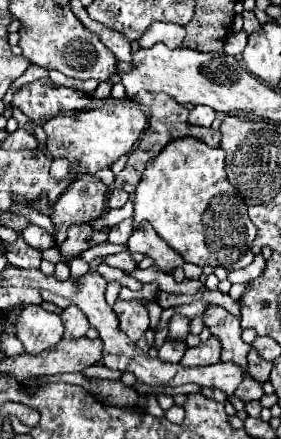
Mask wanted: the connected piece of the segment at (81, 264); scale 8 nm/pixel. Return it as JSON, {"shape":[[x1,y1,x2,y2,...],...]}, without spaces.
{"shape":[[72,258,72,260,68,262,68,266,70,266,70,276,74,279,80,279,90,270,89,264,86,264,86,262,80,260,80,258]]}

